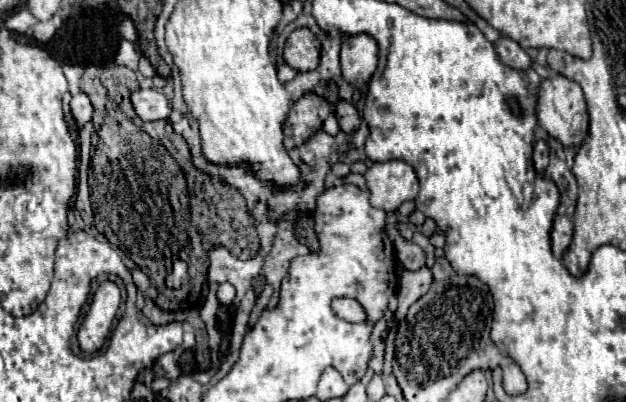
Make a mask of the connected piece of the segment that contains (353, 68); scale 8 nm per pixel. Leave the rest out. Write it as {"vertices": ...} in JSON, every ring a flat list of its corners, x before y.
{"vertices":[[352,35,342,41,340,67,342,77,356,87,370,81,378,65,378,43,370,35]]}

